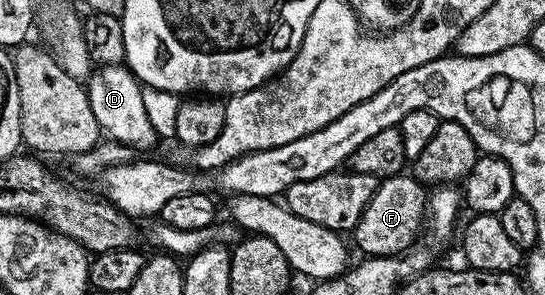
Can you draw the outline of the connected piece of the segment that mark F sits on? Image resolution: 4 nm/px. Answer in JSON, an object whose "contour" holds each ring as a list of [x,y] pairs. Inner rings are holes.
{"contour":[[[388,177],[379,180],[378,190],[372,195],[368,207],[364,207],[364,215],[360,215],[352,237],[366,257],[396,257],[405,253],[423,232],[427,212],[428,193],[417,177]]]}

